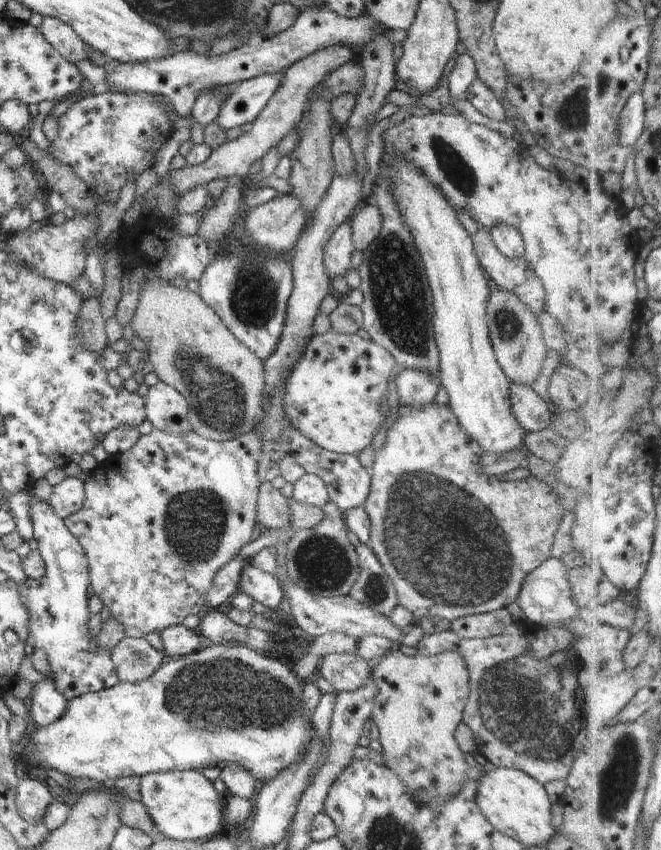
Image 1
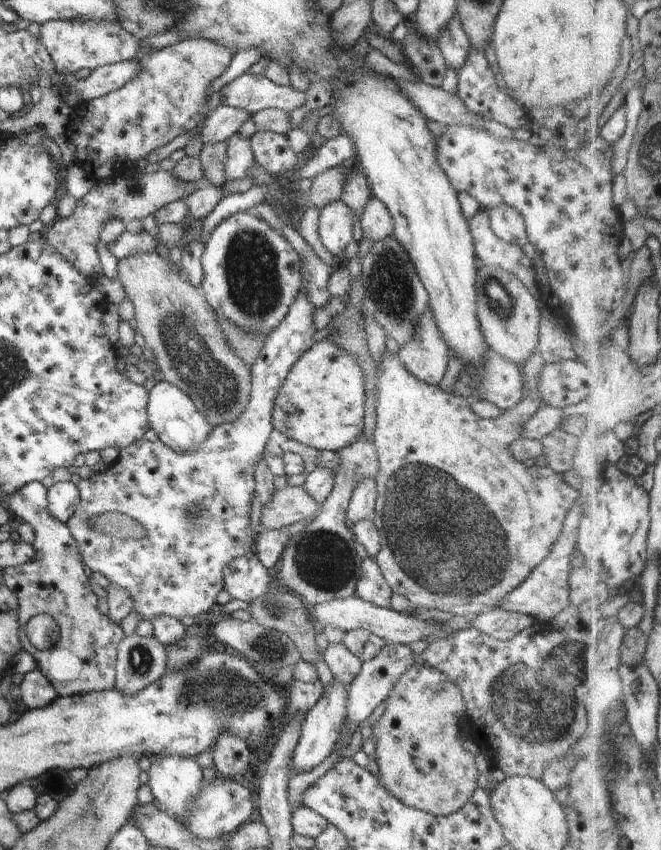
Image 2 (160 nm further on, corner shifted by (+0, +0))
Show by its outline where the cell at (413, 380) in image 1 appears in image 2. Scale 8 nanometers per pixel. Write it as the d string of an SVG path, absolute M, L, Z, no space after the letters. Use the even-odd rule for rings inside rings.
M428 302L428 307L414 325L410 340L397 349L396 355L405 364L407 371L418 377L418 380L429 385L439 385L448 364L448 348Z

